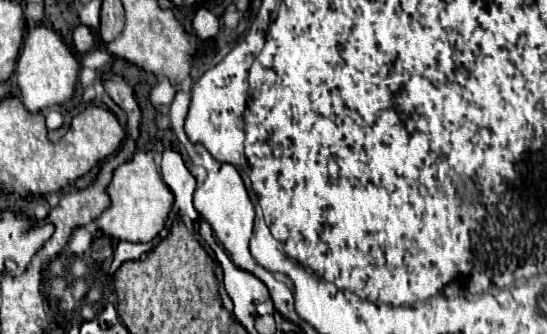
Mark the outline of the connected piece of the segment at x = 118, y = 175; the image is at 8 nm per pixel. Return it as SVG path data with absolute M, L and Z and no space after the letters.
M137 151L125 165L119 165L113 173L107 193L111 197L111 207L105 209L105 213L101 213L97 219L97 227L103 235L115 241L149 243L165 227L173 205L173 193L169 193L169 187L163 183L159 167L155 165L151 153Z

